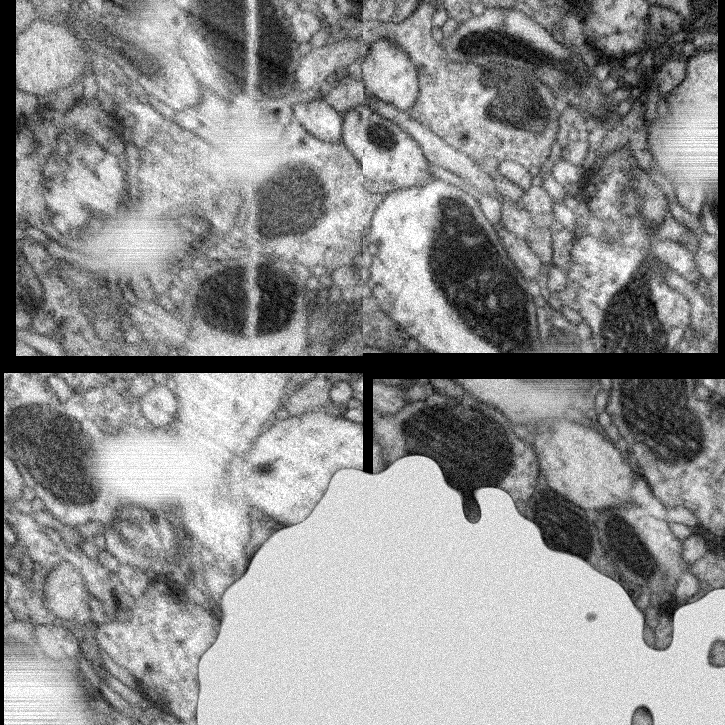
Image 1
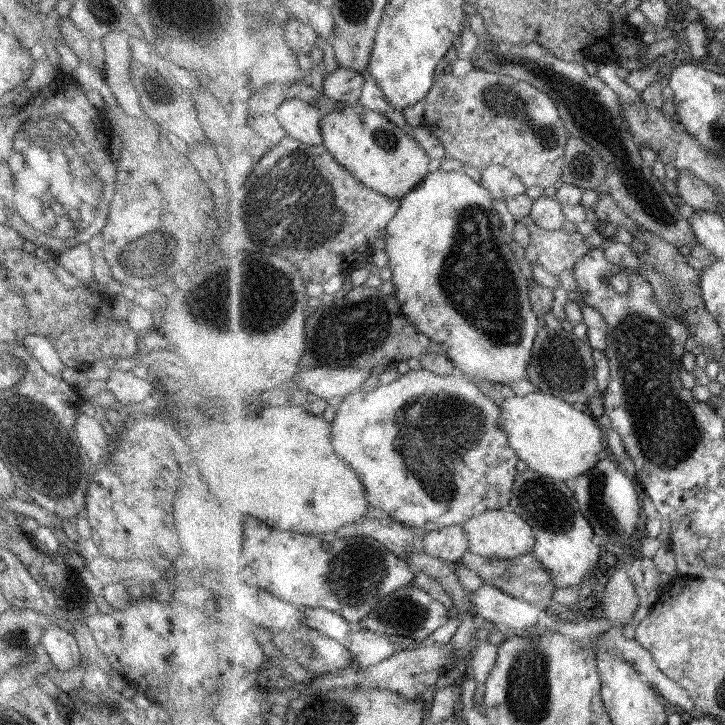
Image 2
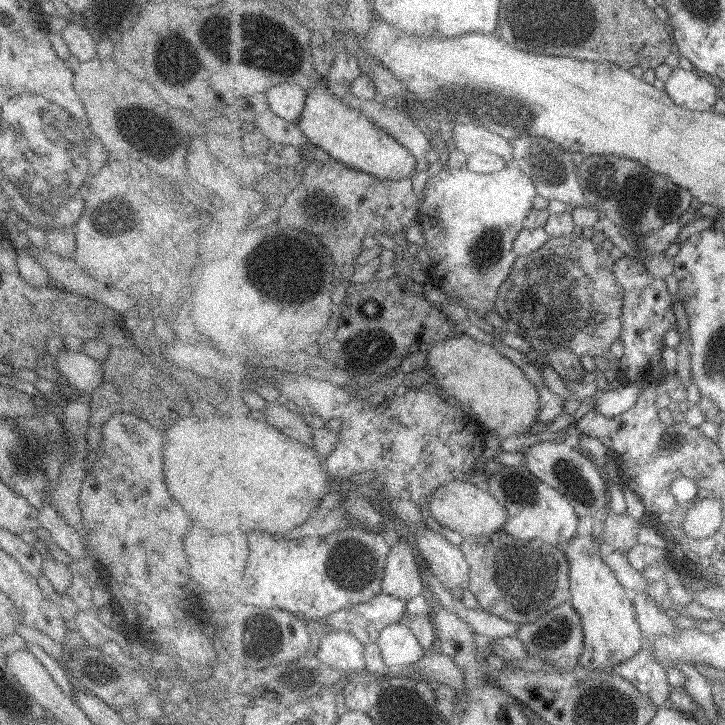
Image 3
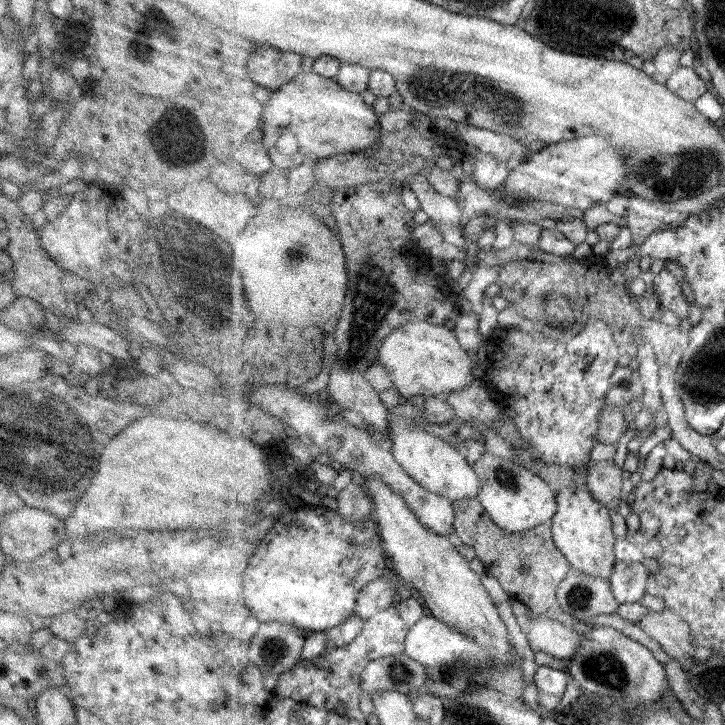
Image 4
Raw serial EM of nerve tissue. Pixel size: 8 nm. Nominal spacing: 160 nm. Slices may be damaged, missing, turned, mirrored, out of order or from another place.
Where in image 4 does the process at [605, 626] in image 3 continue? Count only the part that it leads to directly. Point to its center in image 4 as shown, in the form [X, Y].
[583, 529]

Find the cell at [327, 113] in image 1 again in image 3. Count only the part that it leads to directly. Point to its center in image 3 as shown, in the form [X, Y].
[288, 101]

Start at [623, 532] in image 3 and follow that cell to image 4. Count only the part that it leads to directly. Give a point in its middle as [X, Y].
[605, 480]

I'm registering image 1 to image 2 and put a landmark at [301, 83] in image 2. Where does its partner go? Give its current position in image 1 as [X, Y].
[317, 76]

